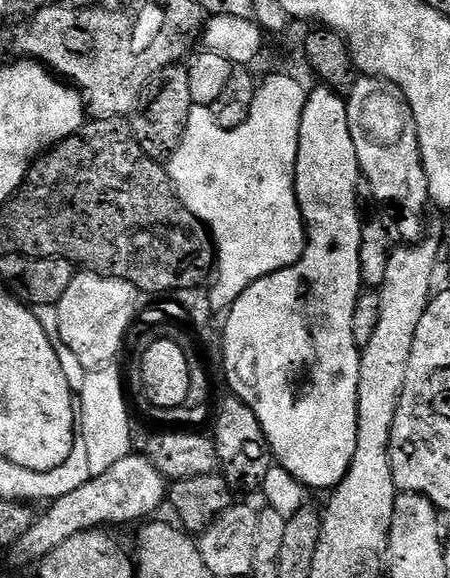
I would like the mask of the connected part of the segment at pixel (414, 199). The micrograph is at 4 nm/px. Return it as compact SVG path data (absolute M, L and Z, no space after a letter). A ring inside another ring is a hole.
M359 76L345 101L349 136L353 136L353 148L357 148L362 177L369 180L371 198L383 209L383 226L392 239L400 243L418 244L424 241L423 229L427 226L427 206L431 197L419 151L417 124L413 120L409 100L405 100L405 92L384 78Z

